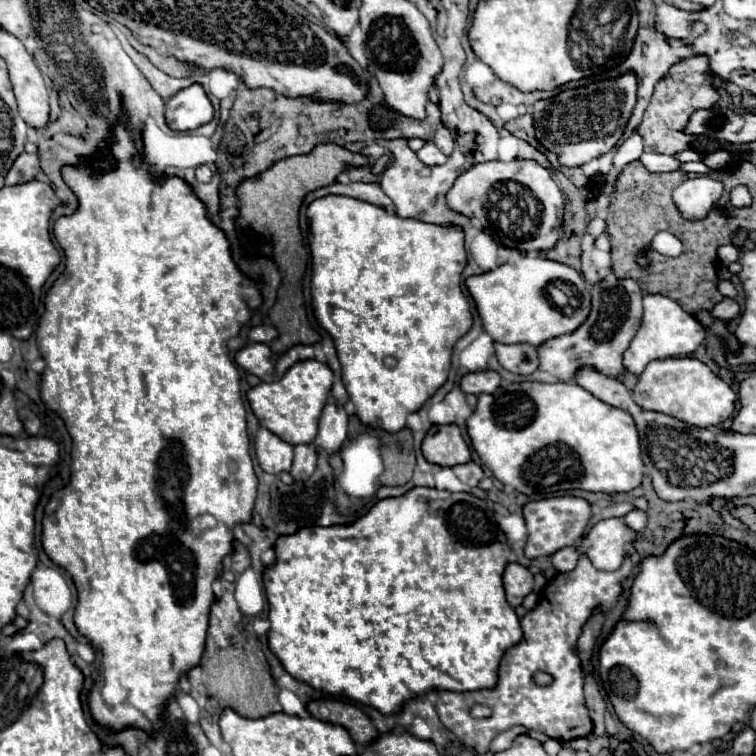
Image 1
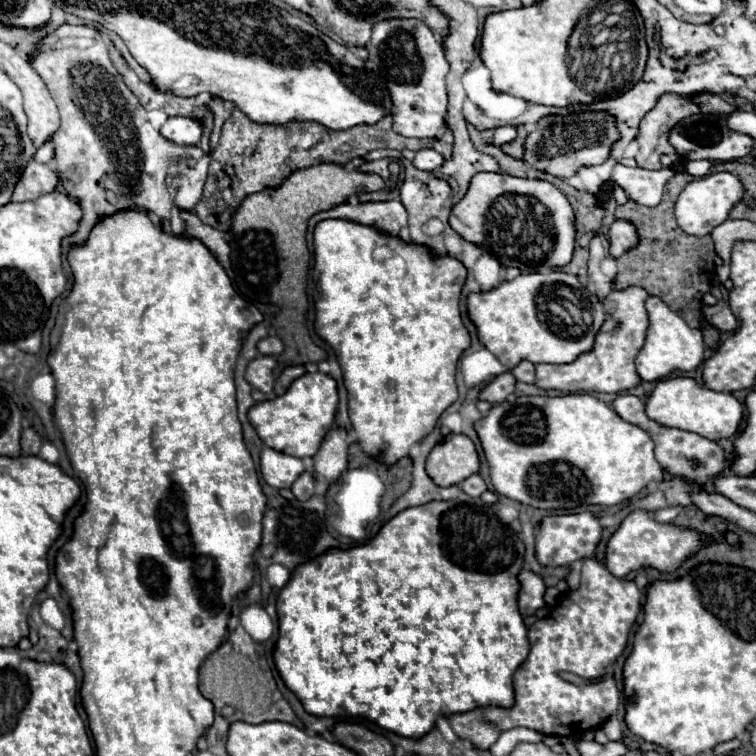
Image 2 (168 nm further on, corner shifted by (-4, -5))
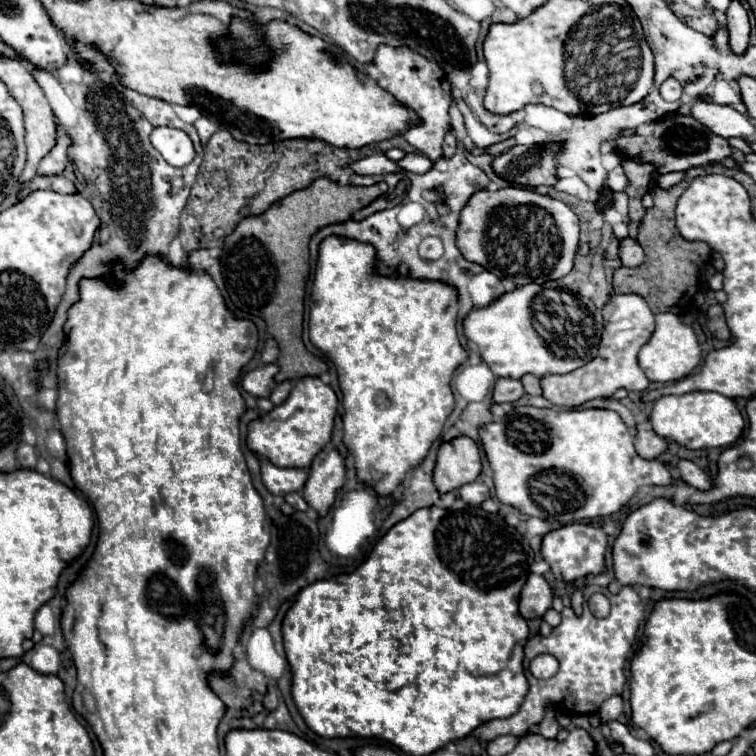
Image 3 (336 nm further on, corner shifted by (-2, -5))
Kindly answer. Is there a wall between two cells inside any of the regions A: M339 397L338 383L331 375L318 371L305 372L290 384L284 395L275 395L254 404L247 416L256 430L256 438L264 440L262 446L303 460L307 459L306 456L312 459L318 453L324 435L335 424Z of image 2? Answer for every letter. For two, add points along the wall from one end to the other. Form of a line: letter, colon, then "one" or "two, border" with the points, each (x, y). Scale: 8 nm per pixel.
A: one

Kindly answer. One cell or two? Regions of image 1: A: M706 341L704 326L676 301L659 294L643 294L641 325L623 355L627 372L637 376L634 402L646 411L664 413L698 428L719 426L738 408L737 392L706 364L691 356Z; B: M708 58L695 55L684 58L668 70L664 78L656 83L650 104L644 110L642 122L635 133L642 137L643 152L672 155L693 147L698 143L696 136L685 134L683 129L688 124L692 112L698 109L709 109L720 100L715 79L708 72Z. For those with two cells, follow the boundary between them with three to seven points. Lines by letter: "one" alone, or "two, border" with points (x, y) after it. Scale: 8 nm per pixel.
A: two, border (690, 356), (669, 356), (652, 360), (646, 365), (639, 376)
B: one

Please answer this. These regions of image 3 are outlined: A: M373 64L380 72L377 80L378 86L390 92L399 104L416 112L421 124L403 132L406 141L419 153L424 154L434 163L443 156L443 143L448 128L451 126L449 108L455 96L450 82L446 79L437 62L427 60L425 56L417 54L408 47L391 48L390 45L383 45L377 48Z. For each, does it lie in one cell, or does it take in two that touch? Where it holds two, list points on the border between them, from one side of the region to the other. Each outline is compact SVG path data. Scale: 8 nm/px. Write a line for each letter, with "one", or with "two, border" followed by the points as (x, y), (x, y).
A: one

